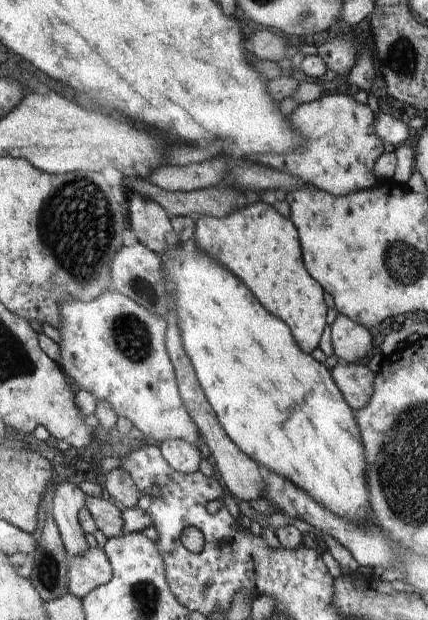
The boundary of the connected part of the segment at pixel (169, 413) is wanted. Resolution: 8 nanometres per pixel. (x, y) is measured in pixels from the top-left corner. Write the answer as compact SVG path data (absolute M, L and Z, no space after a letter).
M114 288L106 290L90 303L76 300L76 303L61 304L60 309L63 322L59 329L62 342L58 344L61 349L58 365L72 383L76 382L80 389L90 391L97 401L108 401L118 417L127 417L136 429L156 441L176 438L198 449L205 447L203 441L198 439L197 425L188 415L179 394L175 369L165 346L167 321L164 318L155 316Z

